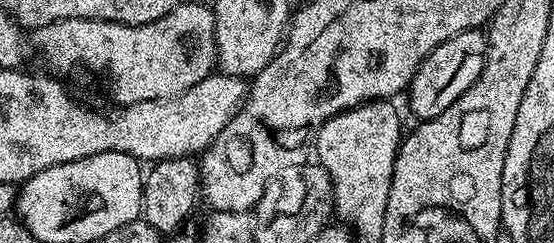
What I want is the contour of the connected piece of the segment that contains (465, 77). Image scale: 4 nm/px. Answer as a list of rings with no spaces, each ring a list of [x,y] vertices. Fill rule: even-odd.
[[[469,29],[440,43],[424,58],[408,86],[410,109],[418,116],[416,118],[419,122],[432,120],[446,111],[476,83],[485,67],[486,38],[485,32]]]

